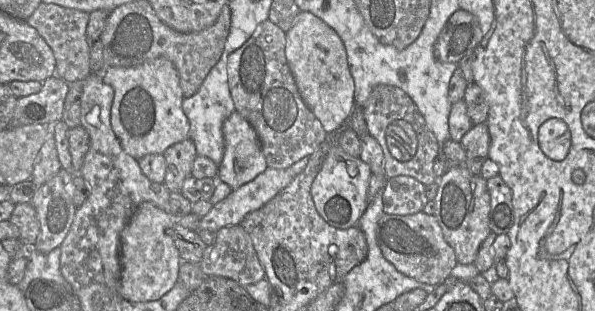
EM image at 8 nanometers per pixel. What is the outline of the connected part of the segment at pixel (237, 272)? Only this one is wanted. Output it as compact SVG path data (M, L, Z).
M241 224L229 225L216 231L215 241L206 246L199 267L207 276L232 279L246 287L266 277L266 272L257 256L250 235Z

